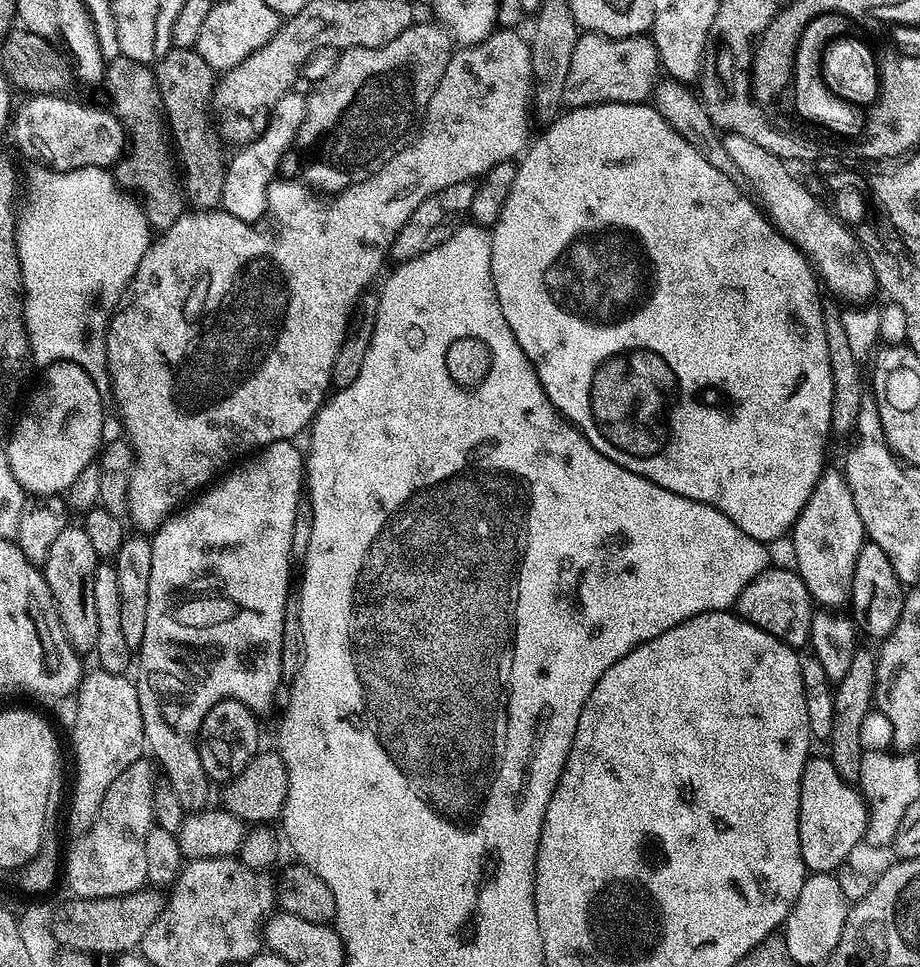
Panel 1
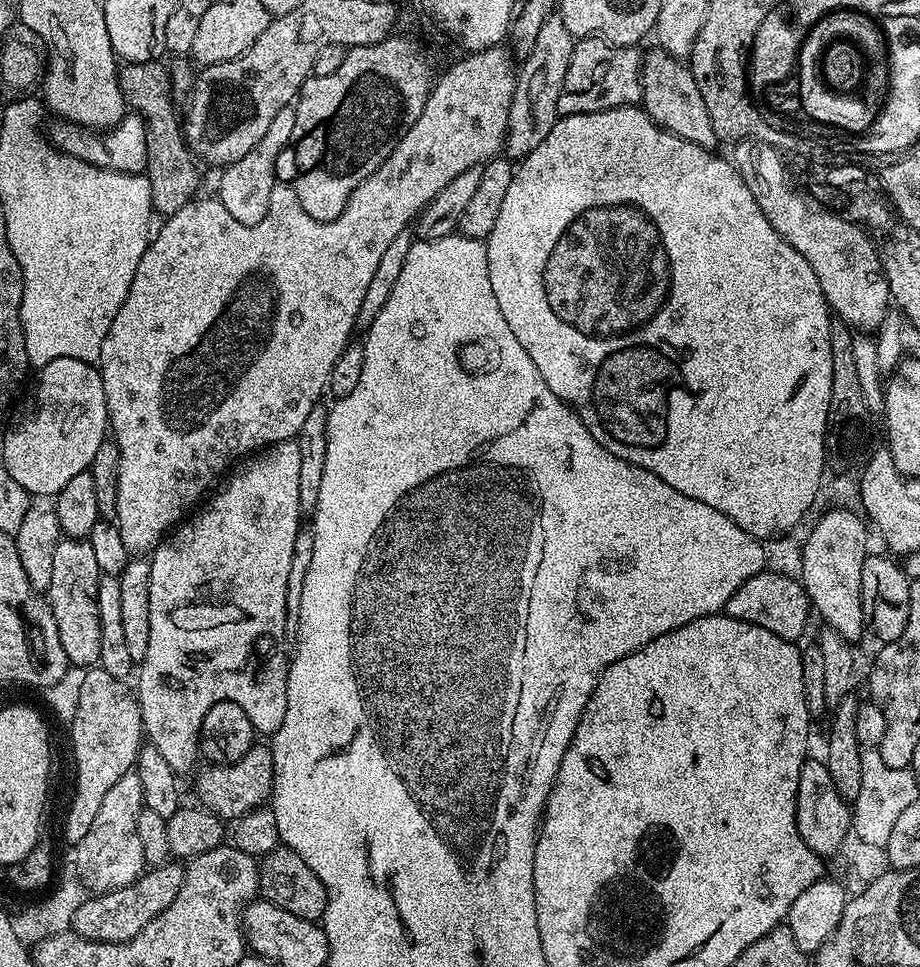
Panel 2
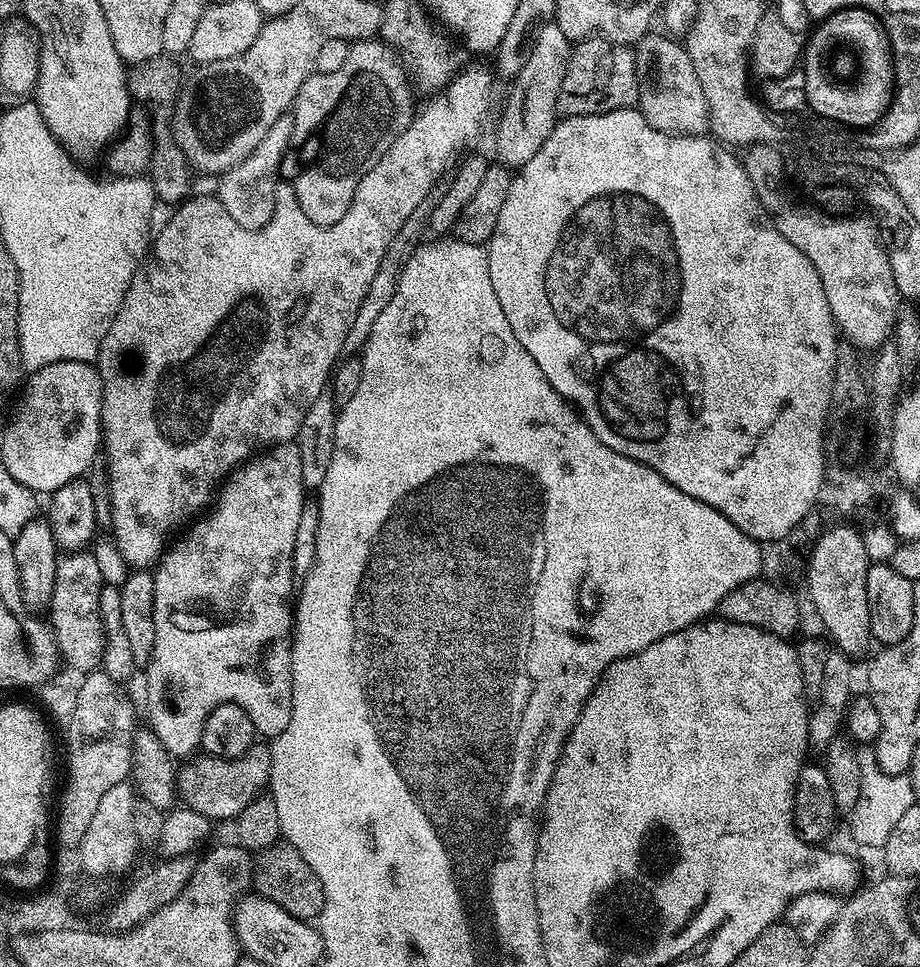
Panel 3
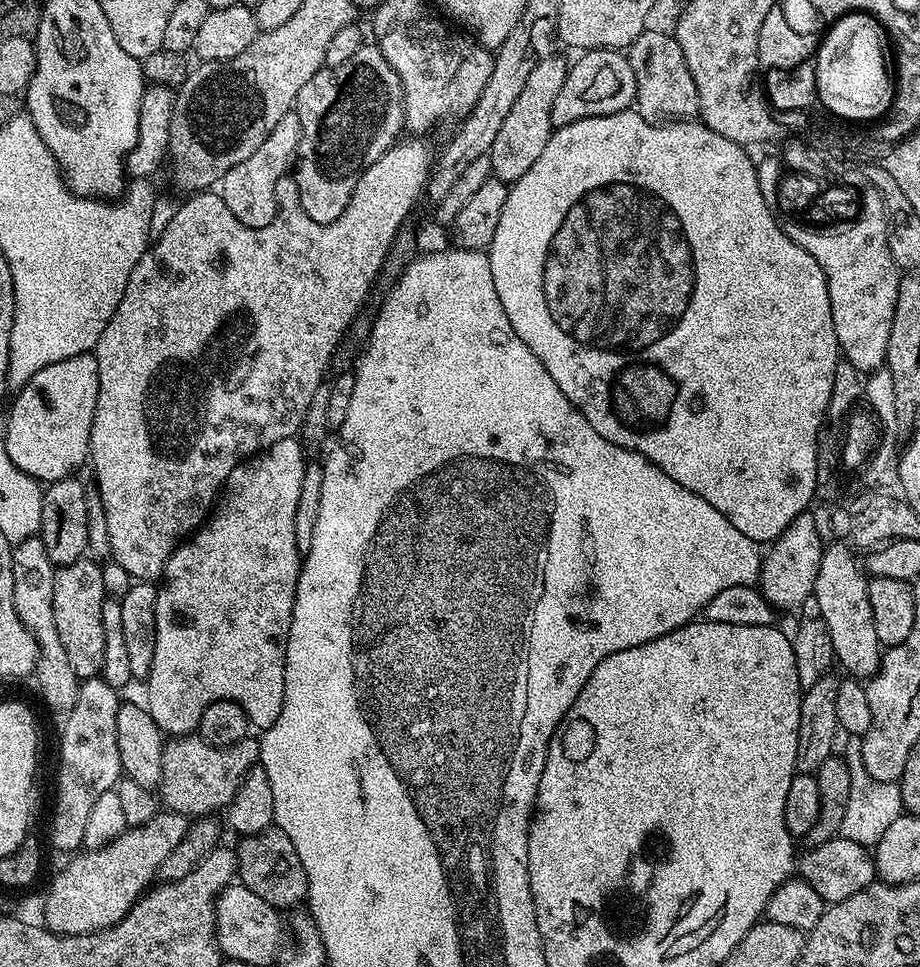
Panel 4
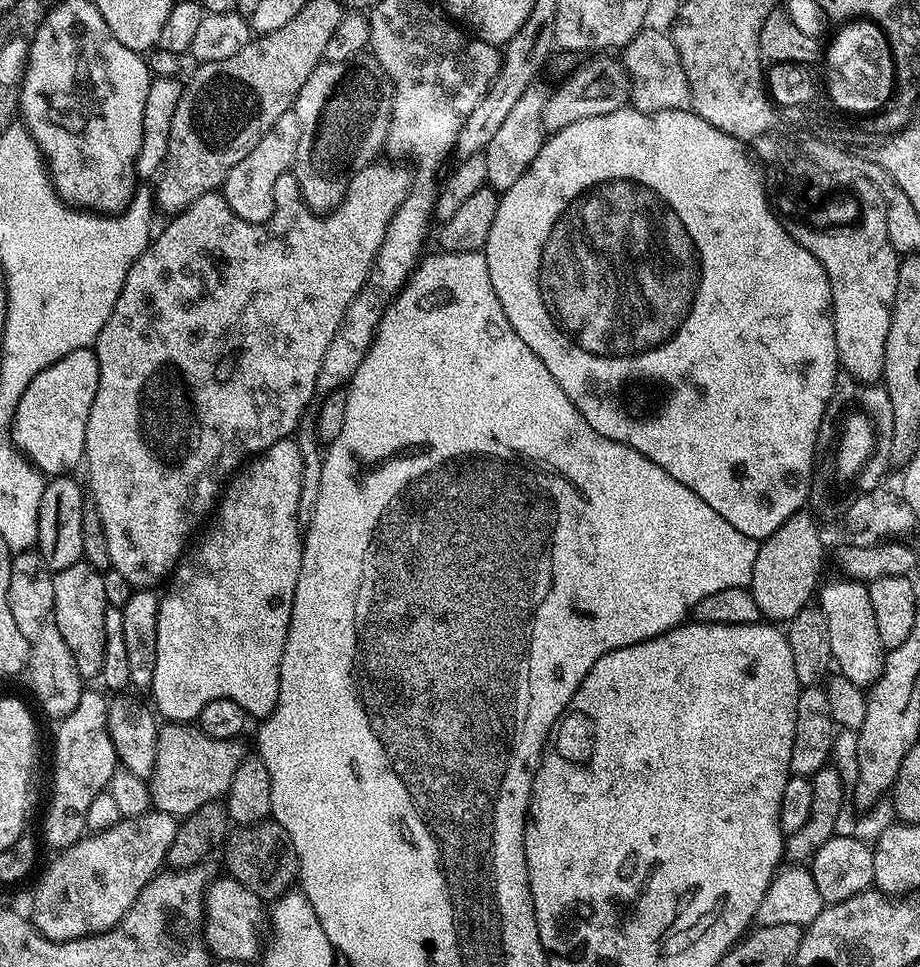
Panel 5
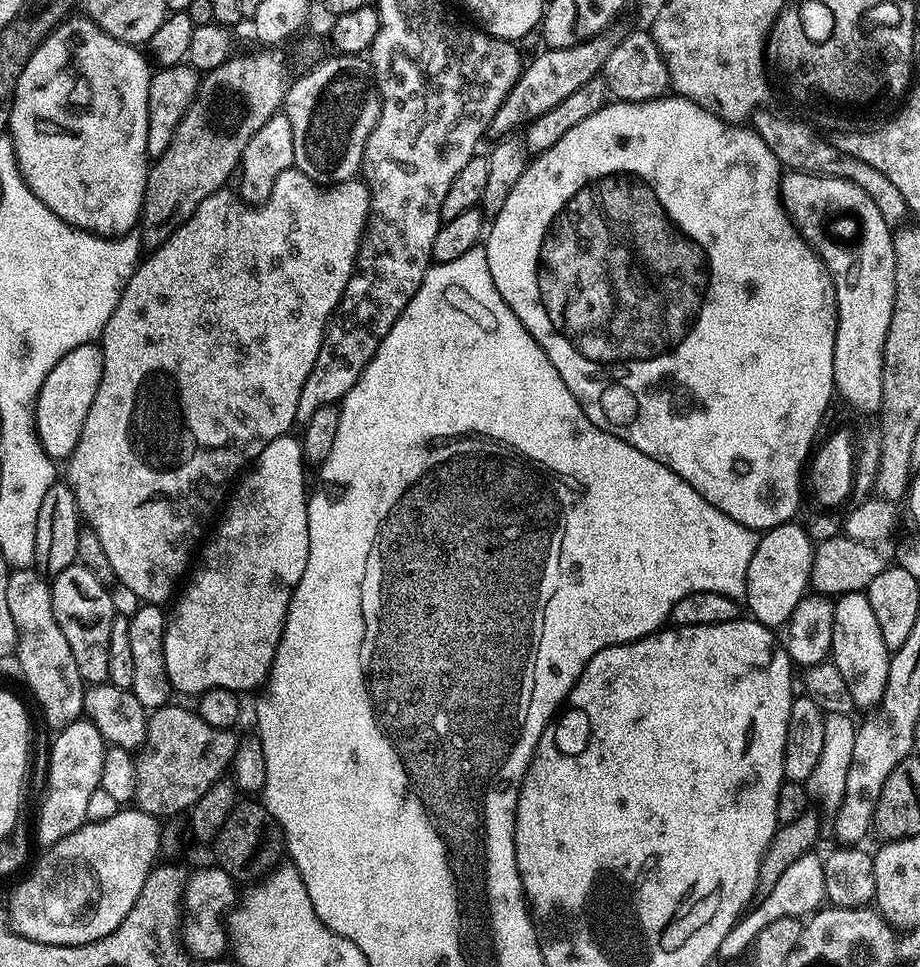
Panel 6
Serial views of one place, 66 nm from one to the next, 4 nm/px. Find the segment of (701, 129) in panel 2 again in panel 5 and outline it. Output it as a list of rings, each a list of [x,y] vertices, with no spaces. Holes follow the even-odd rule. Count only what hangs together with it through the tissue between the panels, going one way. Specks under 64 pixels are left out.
[[[645,26],[634,39],[622,49],[622,69],[628,82],[628,100],[631,107],[640,112],[665,112],[671,108],[688,108],[692,88],[678,58],[672,37],[667,31]]]

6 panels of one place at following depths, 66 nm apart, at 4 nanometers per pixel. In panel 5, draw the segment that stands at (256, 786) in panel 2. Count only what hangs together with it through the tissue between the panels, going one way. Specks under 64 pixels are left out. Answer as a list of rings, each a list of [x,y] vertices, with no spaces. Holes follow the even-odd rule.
[[[192,722],[161,723],[156,740],[157,756],[152,775],[147,778],[152,808],[177,818],[194,814],[198,806],[227,797],[230,782],[234,782],[234,770],[238,770],[238,762],[246,755],[239,739],[210,738]]]

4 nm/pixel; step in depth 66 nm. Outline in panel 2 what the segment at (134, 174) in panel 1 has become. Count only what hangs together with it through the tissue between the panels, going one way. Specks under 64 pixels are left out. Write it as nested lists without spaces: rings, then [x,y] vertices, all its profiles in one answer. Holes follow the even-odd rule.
[[[160,60],[141,64],[125,63],[119,69],[120,88],[124,92],[124,103],[133,113],[139,114],[146,126],[146,146],[148,147],[148,166],[146,175],[152,191],[152,206],[165,217],[172,216],[182,206],[186,206],[197,195],[196,167],[192,149],[184,140],[178,108],[172,105],[174,85],[172,74],[163,68]]]

